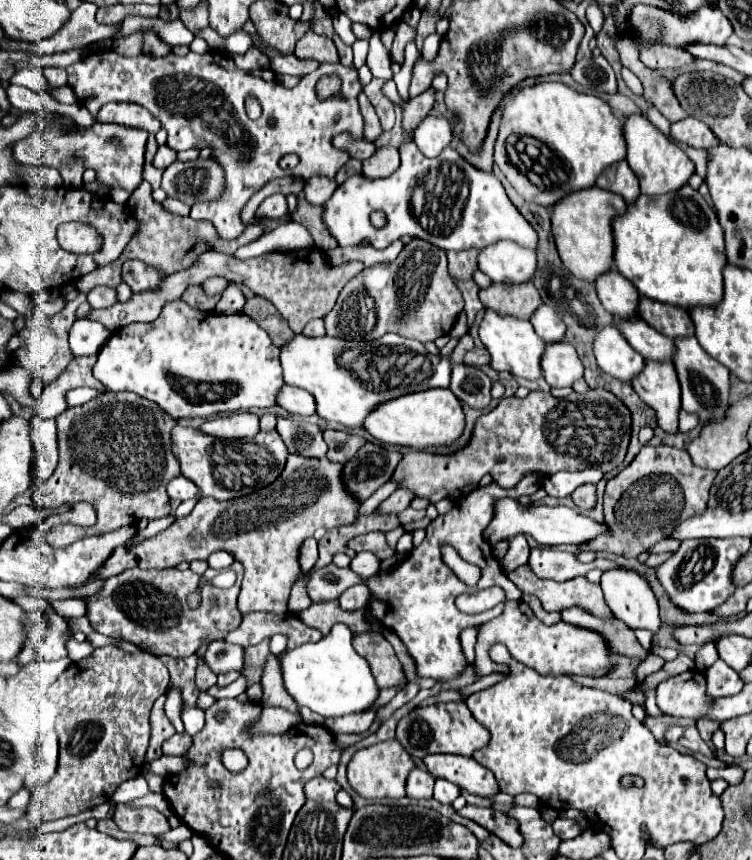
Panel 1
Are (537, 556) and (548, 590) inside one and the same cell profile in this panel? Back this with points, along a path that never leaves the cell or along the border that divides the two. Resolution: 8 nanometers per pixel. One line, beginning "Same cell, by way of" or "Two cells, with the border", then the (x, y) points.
Two cells, with the border (528, 564), (530, 569), (540, 579), (562, 582), (574, 579), (574, 577), (586, 576)

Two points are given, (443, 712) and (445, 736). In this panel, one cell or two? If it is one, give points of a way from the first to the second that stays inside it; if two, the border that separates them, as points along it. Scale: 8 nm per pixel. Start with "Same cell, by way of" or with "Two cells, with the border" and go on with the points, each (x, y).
Same cell, by way of (444, 736)

